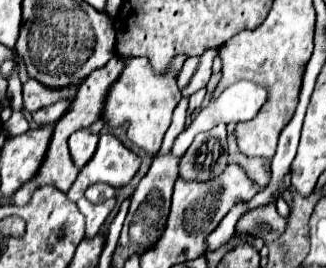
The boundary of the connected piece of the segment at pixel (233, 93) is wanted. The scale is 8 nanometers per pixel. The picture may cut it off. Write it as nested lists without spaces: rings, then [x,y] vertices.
[[[237,81],[235,85],[225,89],[217,99],[213,99],[207,107],[203,107],[197,113],[191,127],[185,129],[175,139],[171,153],[173,155],[185,153],[197,133],[209,131],[219,123],[237,125],[239,121],[253,119],[259,113],[259,107],[263,107],[263,101],[267,101],[267,89],[265,87],[255,85],[251,81]]]

